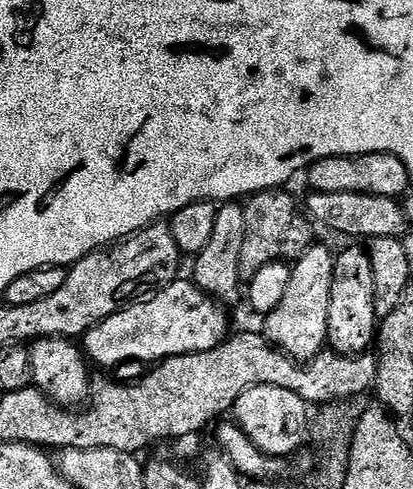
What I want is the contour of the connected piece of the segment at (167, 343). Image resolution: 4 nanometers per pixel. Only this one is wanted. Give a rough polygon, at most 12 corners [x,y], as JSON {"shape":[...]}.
{"shape":[[190,278],[82,336],[99,367],[155,365],[228,338],[227,311]]}

